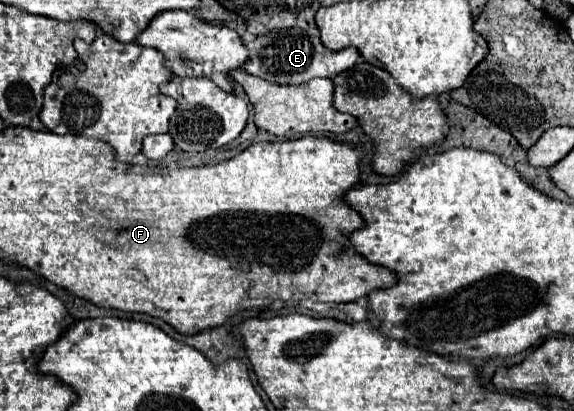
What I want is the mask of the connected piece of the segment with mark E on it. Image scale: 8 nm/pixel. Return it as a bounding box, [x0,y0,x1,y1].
[242,27,358,85]

